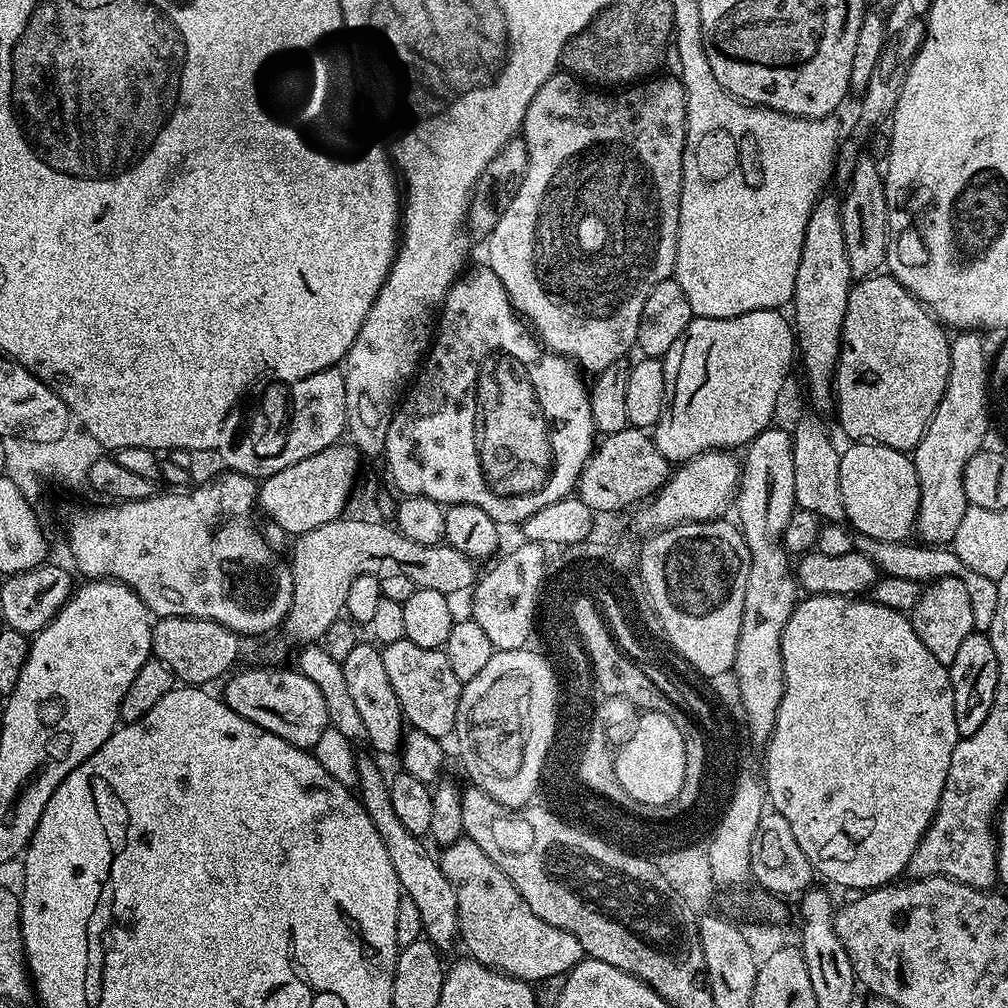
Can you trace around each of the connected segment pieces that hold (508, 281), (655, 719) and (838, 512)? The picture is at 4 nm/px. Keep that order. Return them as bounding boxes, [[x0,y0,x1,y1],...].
[[486,70,688,374],[615,712,684,806],[792,416,845,522]]

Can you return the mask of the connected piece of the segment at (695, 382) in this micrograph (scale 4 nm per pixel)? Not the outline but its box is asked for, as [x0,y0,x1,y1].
[654,308,798,462]

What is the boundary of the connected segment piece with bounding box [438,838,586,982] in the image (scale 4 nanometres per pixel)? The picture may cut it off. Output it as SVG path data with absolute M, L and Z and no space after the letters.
M467 838L455 840L450 847L439 853L438 859L440 869L444 871L456 891L460 923L458 936L461 941L464 939L464 944L468 947L467 955L471 959L477 960L488 968L495 968L498 972L504 972L508 976L517 976L519 980L529 982L543 982L546 978L563 976L585 959L586 953L582 942L578 942L574 934L538 918L538 914L534 914L534 910L526 906L522 894L518 894L514 882L510 882L508 875L497 868L494 862L490 862L486 854L482 854L478 842Z

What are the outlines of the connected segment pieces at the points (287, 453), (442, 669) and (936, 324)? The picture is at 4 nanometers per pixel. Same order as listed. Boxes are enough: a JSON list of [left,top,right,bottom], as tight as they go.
[[248,367,348,478],[380,638,462,738],[834,274,952,453]]

